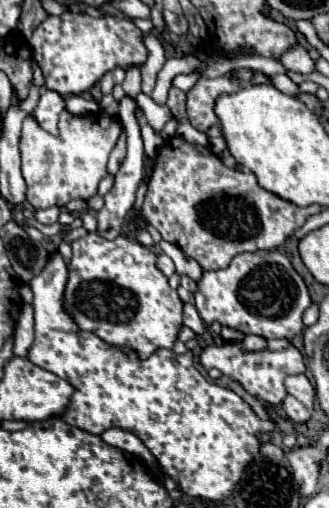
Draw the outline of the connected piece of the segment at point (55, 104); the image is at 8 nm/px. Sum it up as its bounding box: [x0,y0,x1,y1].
[35,90,65,134]

